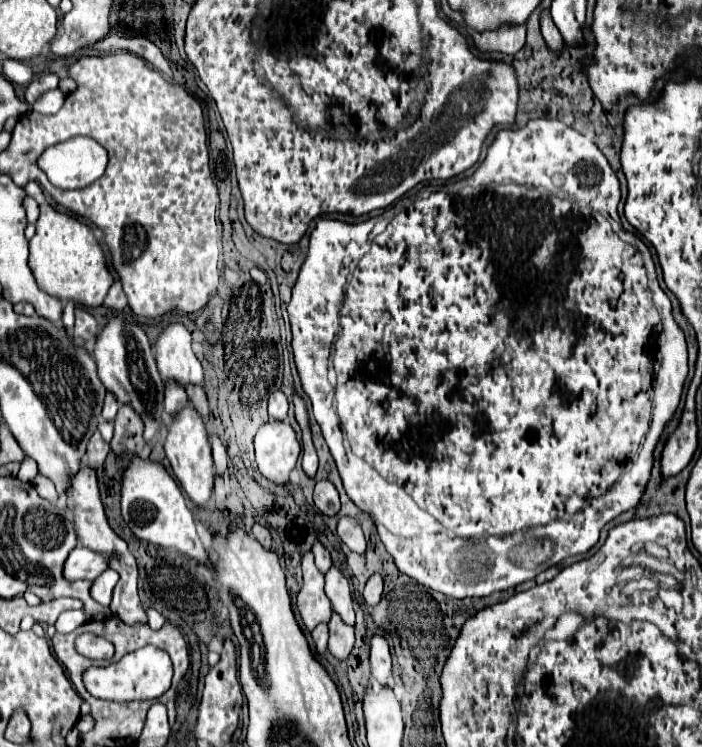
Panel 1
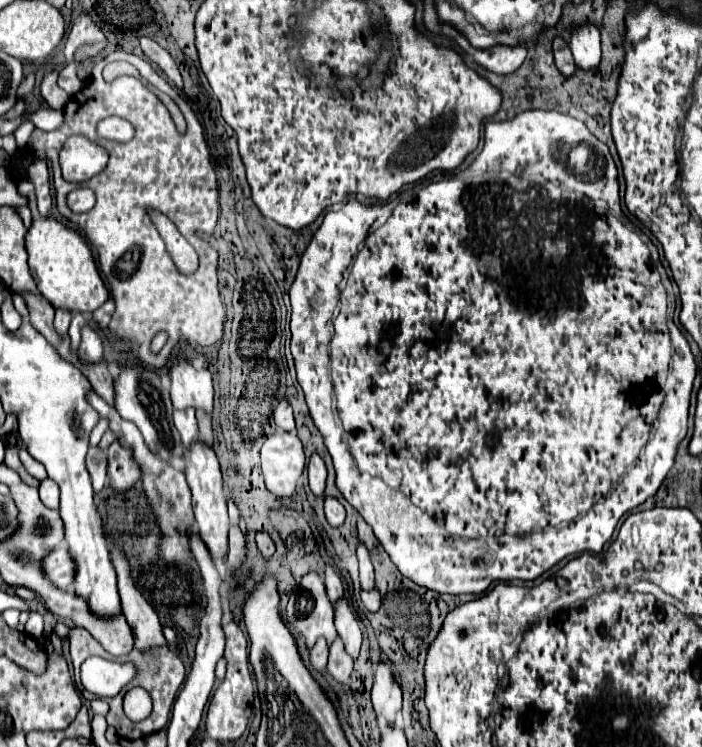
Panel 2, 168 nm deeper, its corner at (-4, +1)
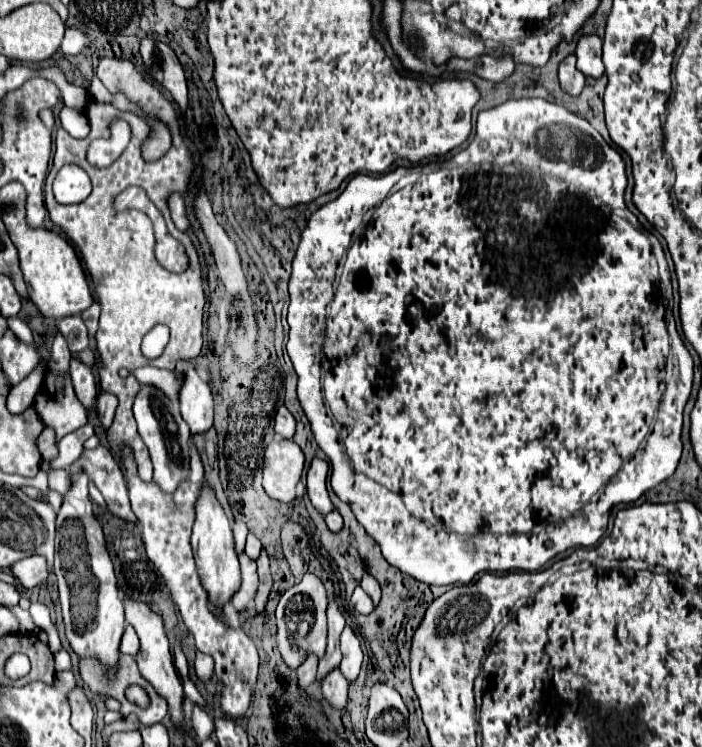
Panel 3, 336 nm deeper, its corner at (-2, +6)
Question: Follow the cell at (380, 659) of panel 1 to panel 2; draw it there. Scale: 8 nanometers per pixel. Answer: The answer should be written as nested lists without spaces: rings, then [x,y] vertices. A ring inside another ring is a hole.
[[[385,662],[377,664],[371,698],[373,698],[373,708],[377,712],[377,718],[381,718],[381,722],[393,724],[401,708],[401,688],[395,682],[393,672]]]

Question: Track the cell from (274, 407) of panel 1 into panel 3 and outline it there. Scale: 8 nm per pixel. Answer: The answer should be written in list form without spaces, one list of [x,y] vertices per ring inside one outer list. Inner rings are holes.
[[[279,407],[275,413],[275,433],[283,439],[291,439],[295,435],[295,417],[285,407]]]

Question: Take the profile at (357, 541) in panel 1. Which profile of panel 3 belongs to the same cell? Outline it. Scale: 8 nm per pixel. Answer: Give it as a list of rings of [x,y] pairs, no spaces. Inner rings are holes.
[[[369,573],[363,575],[363,579],[361,579],[361,587],[363,587],[363,591],[373,599],[373,605],[377,605],[379,599],[381,599],[381,589],[379,589],[379,583],[377,583]]]

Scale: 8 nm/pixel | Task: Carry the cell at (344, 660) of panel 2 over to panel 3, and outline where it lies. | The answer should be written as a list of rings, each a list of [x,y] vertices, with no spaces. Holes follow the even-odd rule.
[[[337,669],[331,671],[321,683],[323,697],[337,711],[343,711],[345,705],[347,705],[347,687],[349,687],[347,681],[343,681],[343,675]]]

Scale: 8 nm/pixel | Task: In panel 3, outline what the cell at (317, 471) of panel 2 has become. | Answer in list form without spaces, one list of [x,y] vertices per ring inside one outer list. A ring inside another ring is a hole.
[[[313,459],[311,461],[311,467],[307,471],[307,495],[309,495],[309,501],[313,503],[313,507],[321,513],[321,515],[327,515],[331,513],[335,507],[327,495],[327,463],[323,459]]]

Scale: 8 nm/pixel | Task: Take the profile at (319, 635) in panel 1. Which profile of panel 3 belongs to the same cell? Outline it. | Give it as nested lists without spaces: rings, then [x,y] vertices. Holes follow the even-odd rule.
[[[309,657],[309,661],[305,661],[297,669],[297,679],[299,679],[301,689],[307,689],[315,681],[315,665],[317,665],[317,657]]]

